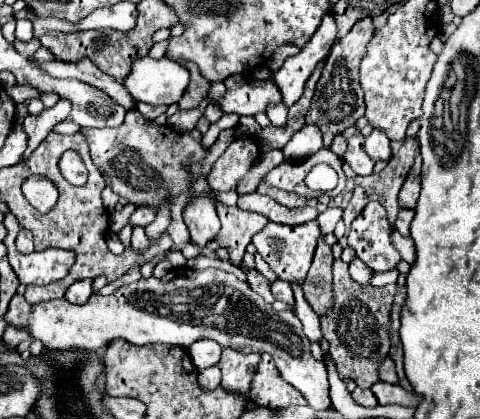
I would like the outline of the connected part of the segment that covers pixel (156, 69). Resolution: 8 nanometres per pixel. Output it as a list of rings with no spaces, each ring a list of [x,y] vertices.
[[[163,57],[163,59],[135,59],[133,69],[127,79],[123,79],[125,89],[137,101],[151,105],[171,105],[177,103],[189,87],[189,71]]]

